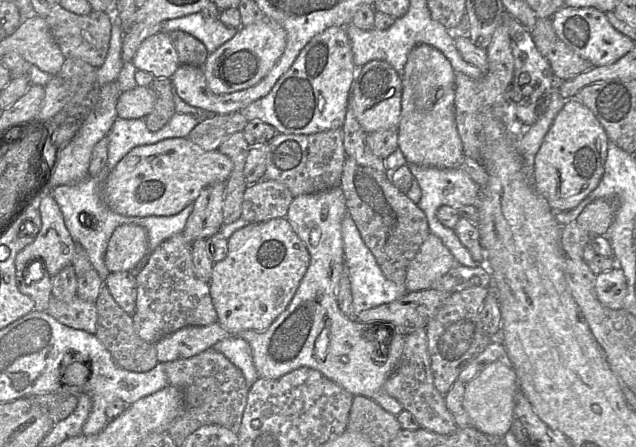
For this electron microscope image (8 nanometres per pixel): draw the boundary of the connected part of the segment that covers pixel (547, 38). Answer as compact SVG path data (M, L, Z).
M538 18L530 35L539 52L548 60L557 81L571 79L592 68L555 33L551 18Z

